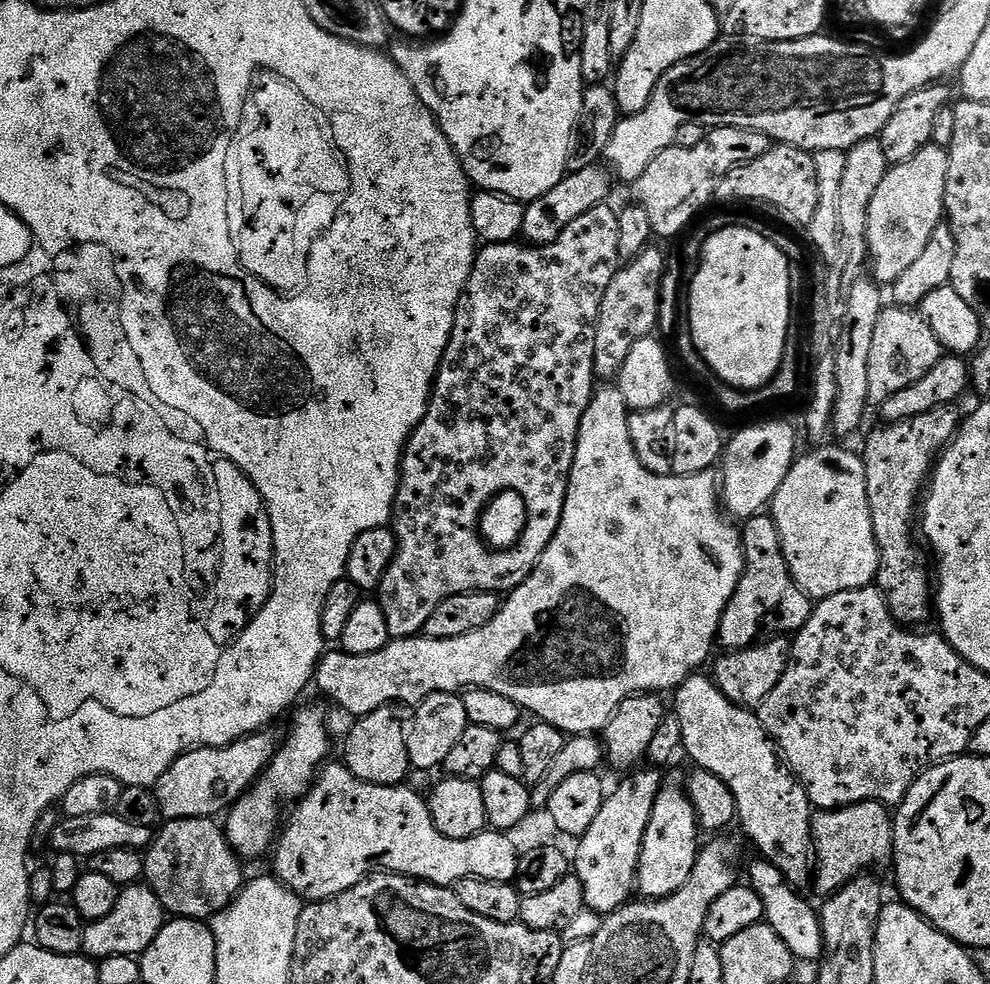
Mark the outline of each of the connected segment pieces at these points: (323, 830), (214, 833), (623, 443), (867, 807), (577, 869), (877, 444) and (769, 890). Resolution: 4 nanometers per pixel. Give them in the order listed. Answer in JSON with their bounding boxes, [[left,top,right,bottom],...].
[[271,762,520,901],[143,818,245,921],[314,383,744,736],[812,800,894,894],[574,767,666,914],[862,404,962,626],[748,858,824,961]]

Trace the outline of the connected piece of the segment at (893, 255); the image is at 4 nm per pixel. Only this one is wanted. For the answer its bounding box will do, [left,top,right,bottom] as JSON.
[868,143,948,285]

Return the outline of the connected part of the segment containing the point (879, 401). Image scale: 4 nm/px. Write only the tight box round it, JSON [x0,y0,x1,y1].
[869,307,941,405]

